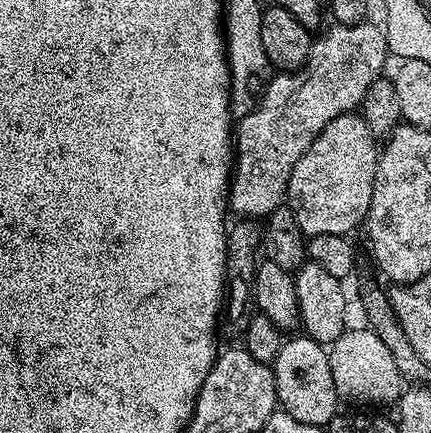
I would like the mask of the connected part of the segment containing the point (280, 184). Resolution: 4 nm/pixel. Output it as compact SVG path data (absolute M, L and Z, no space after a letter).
M373 21L343 25L333 23L320 32L319 38L309 51L307 61L298 71L277 73L264 84L259 95L259 102L253 110L240 116L235 127L235 162L231 167L231 182L227 207L237 217L267 217L276 207L286 202L291 181L291 169L295 169L295 161L307 153L311 141L335 117L356 112L363 101L363 93L385 70L385 60L390 54L389 44L385 42L385 32Z

